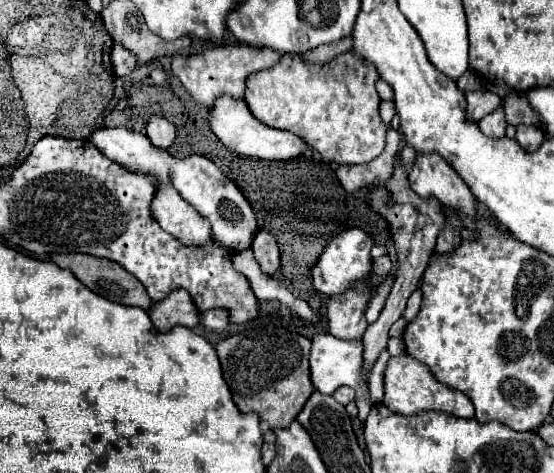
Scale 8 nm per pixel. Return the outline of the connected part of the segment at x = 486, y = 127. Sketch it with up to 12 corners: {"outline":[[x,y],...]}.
{"outline":[[503,106],[483,116],[481,132],[491,138],[505,136]]}

